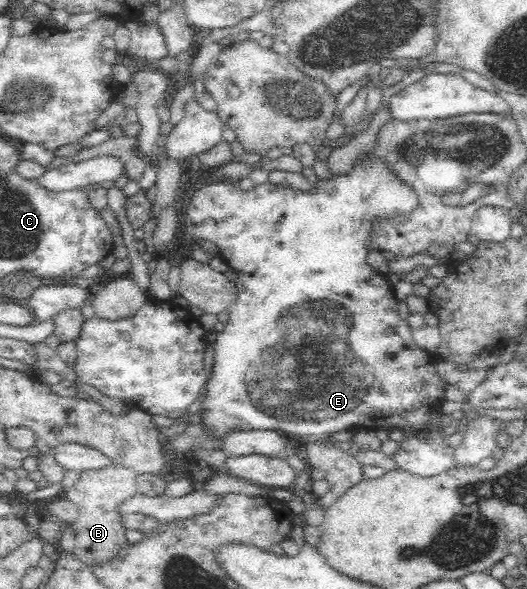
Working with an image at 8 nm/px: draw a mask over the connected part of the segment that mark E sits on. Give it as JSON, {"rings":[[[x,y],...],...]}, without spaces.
{"rings":[[[361,159],[358,160],[352,174],[348,174],[348,176],[332,174],[332,177],[328,179],[318,178],[313,187],[315,191],[308,192],[266,182],[254,185],[248,190],[242,190],[235,183],[214,182],[197,185],[197,190],[192,192],[189,200],[182,205],[181,219],[184,224],[182,240],[188,244],[194,243],[194,245],[200,244],[200,242],[212,242],[218,248],[218,256],[238,274],[238,280],[235,282],[237,295],[228,309],[228,322],[219,327],[219,333],[212,343],[214,348],[212,372],[206,381],[206,390],[204,390],[202,408],[200,408],[200,425],[204,427],[204,435],[224,440],[231,433],[248,433],[254,430],[282,431],[302,445],[320,444],[339,448],[339,442],[334,440],[335,435],[348,431],[352,426],[367,426],[374,431],[378,431],[380,428],[389,432],[396,430],[406,433],[404,439],[398,442],[399,450],[393,456],[389,456],[398,469],[420,477],[434,477],[447,472],[454,466],[455,449],[447,446],[446,438],[442,436],[441,430],[437,430],[432,419],[435,419],[436,414],[441,412],[440,404],[449,384],[439,377],[432,368],[435,364],[434,359],[414,342],[413,329],[398,313],[398,300],[387,276],[376,273],[365,261],[370,244],[371,222],[378,217],[391,217],[414,210],[417,205],[416,195],[407,186],[401,184],[381,162],[365,164],[365,162],[361,162]]]}

